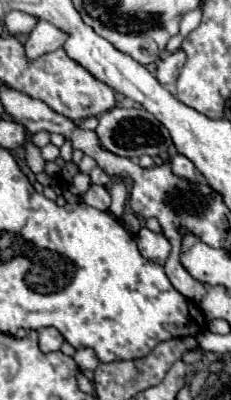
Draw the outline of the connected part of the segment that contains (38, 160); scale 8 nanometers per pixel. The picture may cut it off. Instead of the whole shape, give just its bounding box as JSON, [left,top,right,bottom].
[24,141,44,173]

